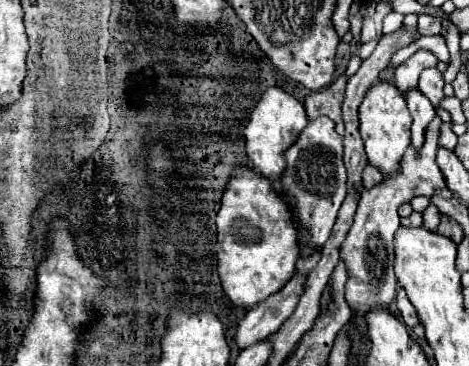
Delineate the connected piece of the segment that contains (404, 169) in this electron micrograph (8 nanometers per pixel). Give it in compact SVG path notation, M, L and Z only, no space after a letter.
M435 116L427 130L425 130L425 142L419 150L409 146L399 162L399 172L385 176L383 182L375 184L373 188L365 188L361 192L359 208L355 212L355 222L341 246L341 258L347 262L349 268L349 280L347 280L347 302L355 310L355 322L363 330L363 316L365 310L371 308L387 308L397 292L397 276L393 272L393 236L397 228L401 226L397 218L397 210L401 204L409 202L415 196L427 196L433 198L435 190L447 188L445 176L439 170L435 162L435 152L439 144L441 134L441 118Z

